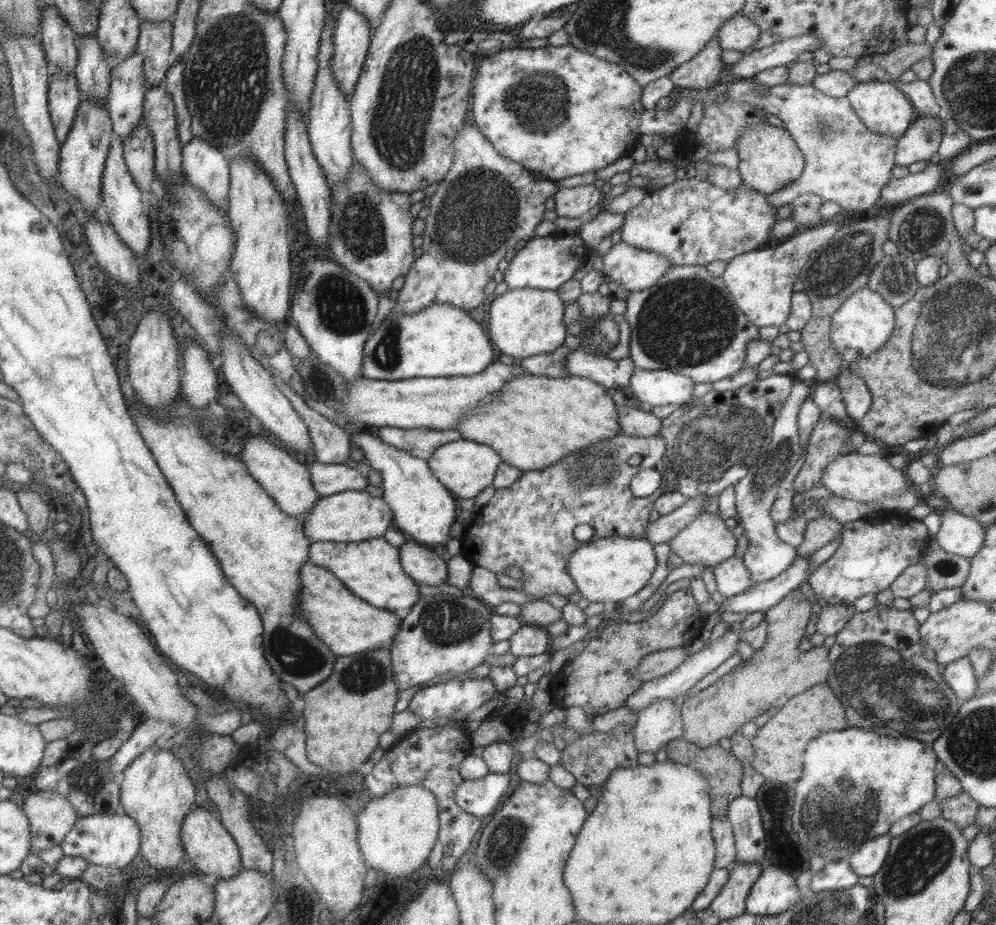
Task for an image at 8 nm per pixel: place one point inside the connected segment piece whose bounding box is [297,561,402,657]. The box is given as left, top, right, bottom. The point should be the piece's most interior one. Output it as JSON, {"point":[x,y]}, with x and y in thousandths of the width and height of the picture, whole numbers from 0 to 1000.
{"point":[349,676]}

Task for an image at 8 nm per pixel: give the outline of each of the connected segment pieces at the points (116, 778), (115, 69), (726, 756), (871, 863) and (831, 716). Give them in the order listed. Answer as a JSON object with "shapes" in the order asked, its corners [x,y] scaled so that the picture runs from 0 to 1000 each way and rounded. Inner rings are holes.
{"shapes":[[[[89,796],[82,799],[80,804],[69,803],[59,824],[49,829],[40,828],[36,832],[34,853],[53,854],[58,858],[63,858],[75,871],[80,883],[96,879],[123,881],[126,879],[121,868],[123,836],[112,837],[109,829],[111,828],[110,822],[101,823],[93,816],[94,808],[100,800],[101,798],[96,798],[96,796]]],[[[137,55],[111,74],[108,125],[112,132],[114,146],[120,147],[121,150],[127,149],[144,130],[144,111],[147,99],[150,97],[147,82],[145,82],[144,65],[145,59]]],[[[686,796],[674,800],[669,806],[670,816],[673,823],[690,826],[700,830],[704,836],[707,836],[711,841],[714,853],[714,879],[717,883],[727,883],[733,867],[739,862],[745,859],[744,843],[745,843],[745,825],[740,817],[734,812],[729,811],[723,805],[713,805],[709,809],[702,808],[699,803],[689,800]]],[[[892,901],[867,910],[863,919],[858,919],[851,925],[855,941],[857,941],[861,947],[877,948],[885,941],[892,928],[896,906]]],[[[829,737],[820,739],[793,755],[766,785],[760,787],[759,795],[754,799],[755,830],[775,845],[789,848],[800,844],[805,839],[807,806],[823,792],[847,789],[852,785],[846,759],[839,752],[835,742]]]]}

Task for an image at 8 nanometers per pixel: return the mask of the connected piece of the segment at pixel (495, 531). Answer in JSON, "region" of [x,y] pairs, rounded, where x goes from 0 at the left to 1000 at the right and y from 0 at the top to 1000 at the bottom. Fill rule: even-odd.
{"region":[[[620,468],[611,475],[600,477],[577,490],[565,493],[560,499],[544,508],[531,508],[510,528],[499,528],[490,545],[479,554],[465,577],[463,588],[464,599],[477,613],[488,614],[498,621],[504,635],[524,640],[536,648],[560,642],[565,645],[580,640],[578,632],[570,619],[570,603],[583,588],[575,578],[580,566],[591,566],[596,572],[594,584],[604,581],[648,582],[648,573],[653,562],[653,554],[658,551],[658,541],[666,535],[670,528],[669,512],[672,502],[669,498],[669,477],[663,469],[659,471],[642,472]],[[635,493],[645,495],[643,502],[634,504],[631,497]],[[645,507],[657,507],[664,510],[664,524],[653,535],[637,536],[633,528],[635,517]],[[510,612],[518,612],[524,616],[524,629],[518,629],[504,621]]]}

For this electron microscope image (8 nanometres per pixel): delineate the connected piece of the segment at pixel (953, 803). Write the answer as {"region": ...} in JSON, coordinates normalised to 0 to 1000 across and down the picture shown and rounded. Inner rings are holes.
{"region":[[[968,855],[952,863],[943,863],[945,883],[960,890],[963,895],[979,891],[984,870]]]}

